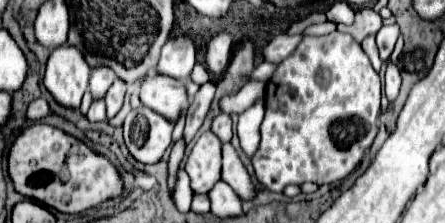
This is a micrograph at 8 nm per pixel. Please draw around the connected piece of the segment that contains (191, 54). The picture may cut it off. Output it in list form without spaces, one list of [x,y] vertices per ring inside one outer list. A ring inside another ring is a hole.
[[[187,36],[170,38],[162,46],[162,54],[160,54],[160,62],[156,66],[156,72],[170,76],[170,78],[178,78],[178,80],[188,80],[190,72],[196,64],[196,50],[194,50],[194,44],[176,44],[176,39],[191,38]]]

